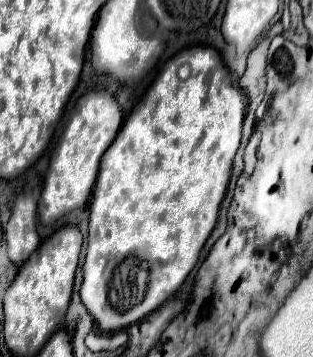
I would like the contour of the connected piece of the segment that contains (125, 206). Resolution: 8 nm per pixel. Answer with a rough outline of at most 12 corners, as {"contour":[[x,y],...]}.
{"contour":[[213,47],[166,62],[103,155],[81,301],[131,325],[143,317],[195,267],[245,117]]}

